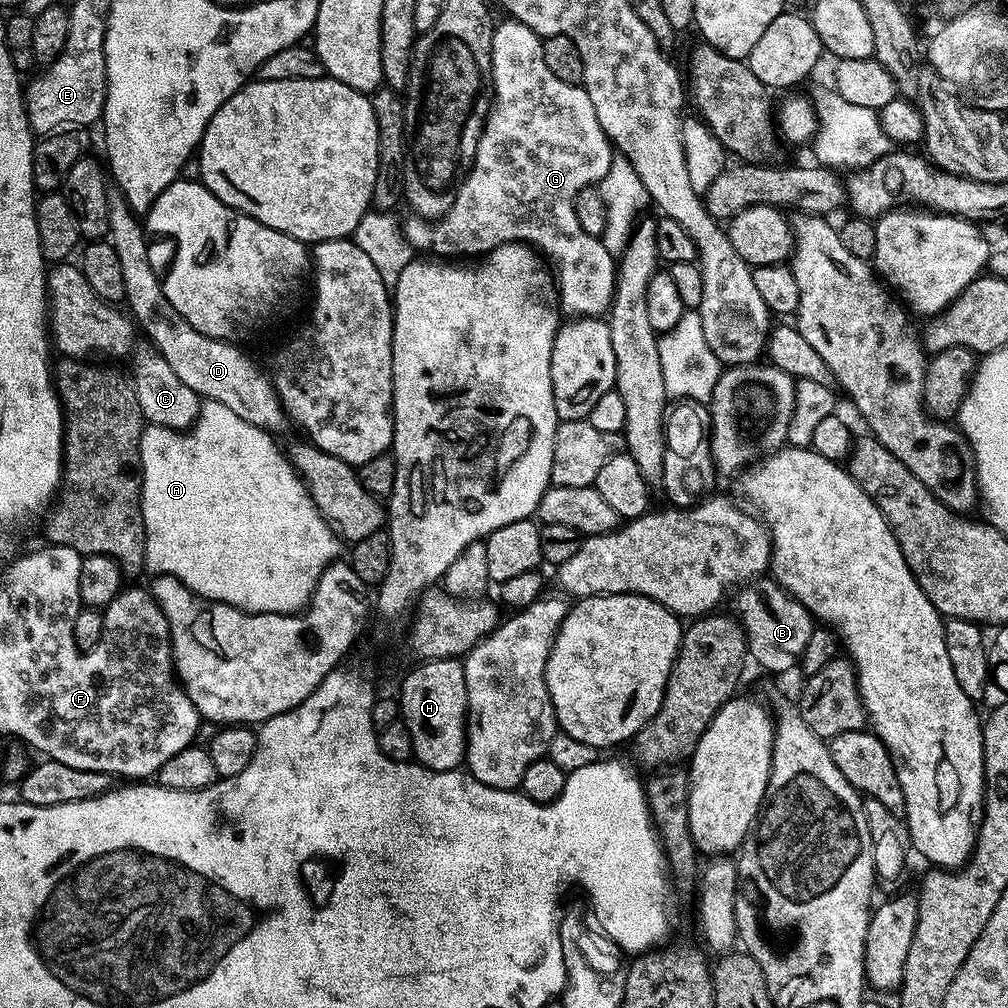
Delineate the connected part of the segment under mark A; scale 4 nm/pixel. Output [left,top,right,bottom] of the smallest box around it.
[140,400,342,614]

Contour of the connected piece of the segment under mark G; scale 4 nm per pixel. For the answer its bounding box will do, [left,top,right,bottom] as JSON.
[432,18,618,318]

